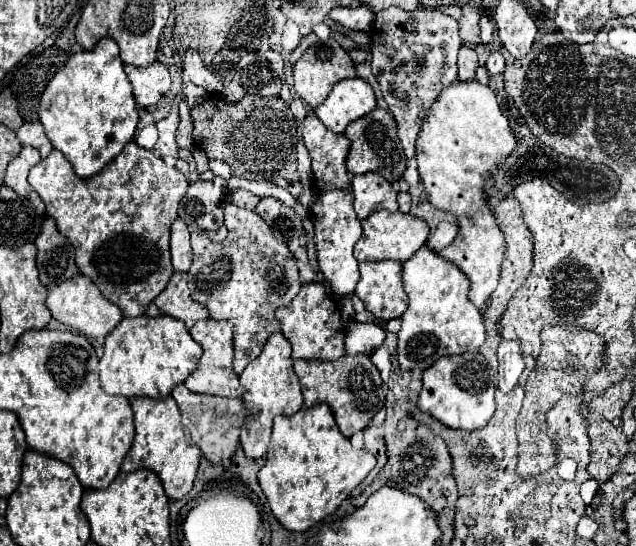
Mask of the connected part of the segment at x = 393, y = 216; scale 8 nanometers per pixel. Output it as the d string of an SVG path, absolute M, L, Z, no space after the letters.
M377 211L373 215L369 215L363 221L363 235L361 239L355 243L355 259L357 261L381 261L381 259L397 259L397 261L407 261L409 257L413 257L413 253L417 249L421 249L427 241L429 235L429 227L423 219L413 217L413 215L405 215L401 211L391 213L391 211Z

